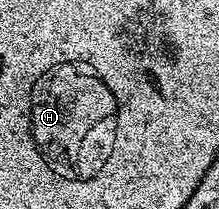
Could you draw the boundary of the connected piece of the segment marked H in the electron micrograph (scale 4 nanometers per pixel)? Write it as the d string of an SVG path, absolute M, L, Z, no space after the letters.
M56 60L28 84L28 140L56 180L92 184L116 160L120 108L124 100L116 96L116 84L108 84L92 60Z

